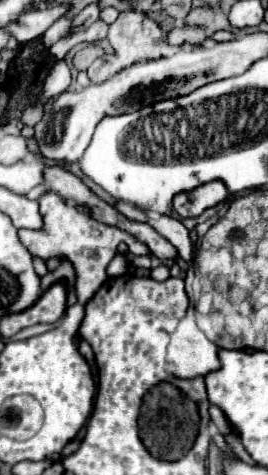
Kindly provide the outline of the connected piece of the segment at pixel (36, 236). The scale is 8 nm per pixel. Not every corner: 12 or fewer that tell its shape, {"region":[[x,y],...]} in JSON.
{"region":[[50,190],[40,230],[18,230],[34,258],[68,260],[78,304],[106,280],[126,234]]}

